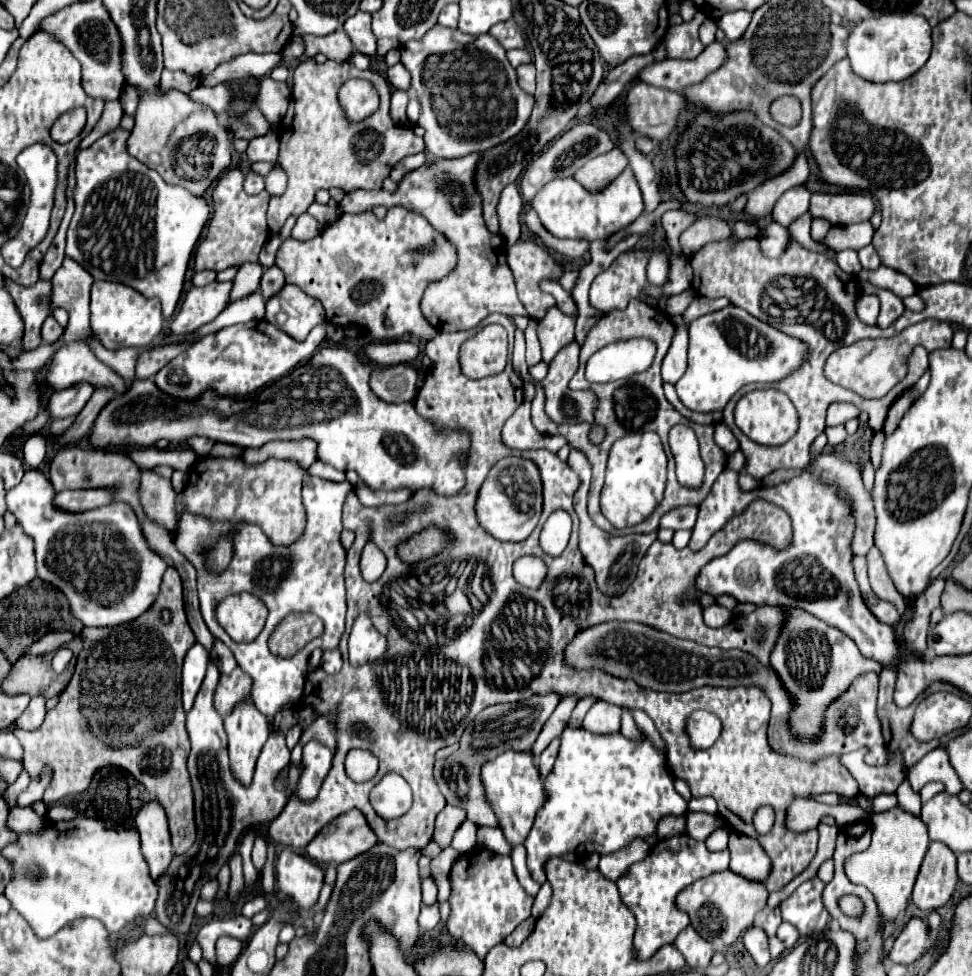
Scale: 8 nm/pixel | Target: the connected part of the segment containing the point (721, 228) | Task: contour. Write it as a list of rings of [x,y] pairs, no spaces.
[[[702,216],[680,234],[680,248],[684,256],[692,258],[702,248],[702,244],[720,242],[728,238],[728,234],[730,234],[728,222],[716,216]]]

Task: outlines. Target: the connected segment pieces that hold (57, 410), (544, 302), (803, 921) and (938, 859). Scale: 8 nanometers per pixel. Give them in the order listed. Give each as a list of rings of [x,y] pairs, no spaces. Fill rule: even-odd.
[[[74,384],[72,388],[54,392],[46,410],[52,416],[52,420],[74,416],[84,408],[84,404],[90,400],[94,390],[96,388],[92,388],[92,384]]]
[[[516,242],[508,248],[508,266],[516,278],[518,296],[530,318],[541,320],[556,305],[555,298],[538,288],[542,278],[558,280],[562,266],[558,266],[546,250],[534,242]]]
[[[812,878],[780,904],[782,918],[796,926],[802,936],[822,932],[828,924],[828,912],[822,904],[822,890],[824,882],[820,878]]]
[[[930,842],[912,890],[914,906],[924,912],[944,906],[952,898],[956,882],[956,854],[946,844]]]

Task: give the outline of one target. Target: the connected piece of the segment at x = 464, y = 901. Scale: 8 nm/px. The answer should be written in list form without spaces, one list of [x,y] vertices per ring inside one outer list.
[[[474,848],[454,862],[450,882],[452,916],[448,922],[448,932],[456,940],[462,940],[464,946],[468,946],[472,952],[476,952],[480,960],[484,960],[490,948],[502,944],[504,936],[508,936],[508,932],[512,932],[520,922],[530,916],[534,898],[520,886],[514,874],[512,860],[506,856],[500,858],[484,848]]]

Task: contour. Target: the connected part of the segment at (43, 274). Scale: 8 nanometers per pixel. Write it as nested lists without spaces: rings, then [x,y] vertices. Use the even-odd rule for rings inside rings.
[[[62,218],[66,220],[64,226],[58,228],[56,232],[56,238],[52,242],[52,246],[48,248],[42,264],[40,264],[40,280],[50,280],[54,276],[54,272],[60,268],[62,260],[64,260],[64,244],[66,244],[66,230],[68,230],[68,224],[70,224],[70,218]]]

